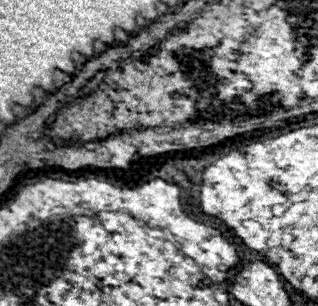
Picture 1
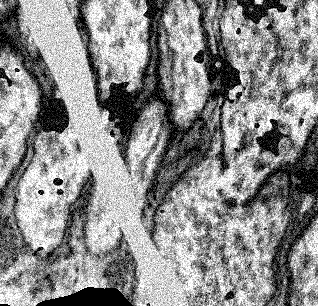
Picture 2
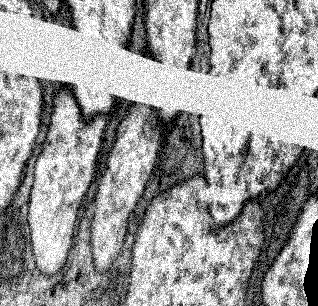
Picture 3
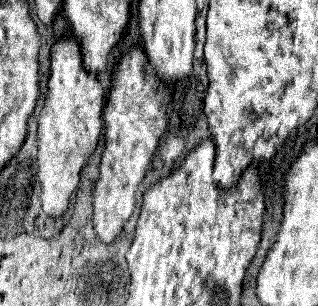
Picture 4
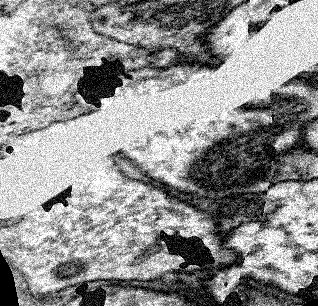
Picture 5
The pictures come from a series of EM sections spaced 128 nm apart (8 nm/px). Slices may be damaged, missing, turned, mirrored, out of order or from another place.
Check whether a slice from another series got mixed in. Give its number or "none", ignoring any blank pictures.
1

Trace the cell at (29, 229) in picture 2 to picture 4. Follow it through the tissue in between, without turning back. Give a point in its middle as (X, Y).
(70, 126)

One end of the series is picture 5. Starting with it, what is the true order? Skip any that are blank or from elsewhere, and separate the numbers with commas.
5, 4, 3, 2

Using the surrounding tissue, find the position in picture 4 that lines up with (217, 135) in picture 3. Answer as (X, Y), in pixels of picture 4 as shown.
(220, 114)

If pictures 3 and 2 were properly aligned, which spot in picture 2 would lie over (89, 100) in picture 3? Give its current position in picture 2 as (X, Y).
(110, 64)

